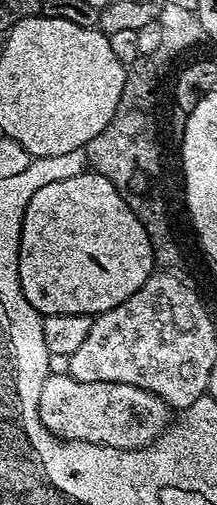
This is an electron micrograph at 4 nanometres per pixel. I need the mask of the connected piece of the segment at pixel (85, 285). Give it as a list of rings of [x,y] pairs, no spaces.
[[[83,171],[72,179],[48,183],[48,187],[40,187],[40,191],[36,191],[36,195],[32,195],[22,220],[22,238],[18,248],[18,282],[22,288],[24,299],[28,299],[28,303],[32,303],[32,307],[36,307],[38,313],[48,317],[64,315],[65,313],[84,313],[87,315],[106,313],[109,309],[116,307],[124,299],[128,299],[133,295],[149,279],[150,274],[155,272],[155,269],[153,248],[144,227],[140,223],[140,219],[132,213],[128,204],[120,197],[119,191],[116,191],[116,187],[104,175],[95,171]]]

